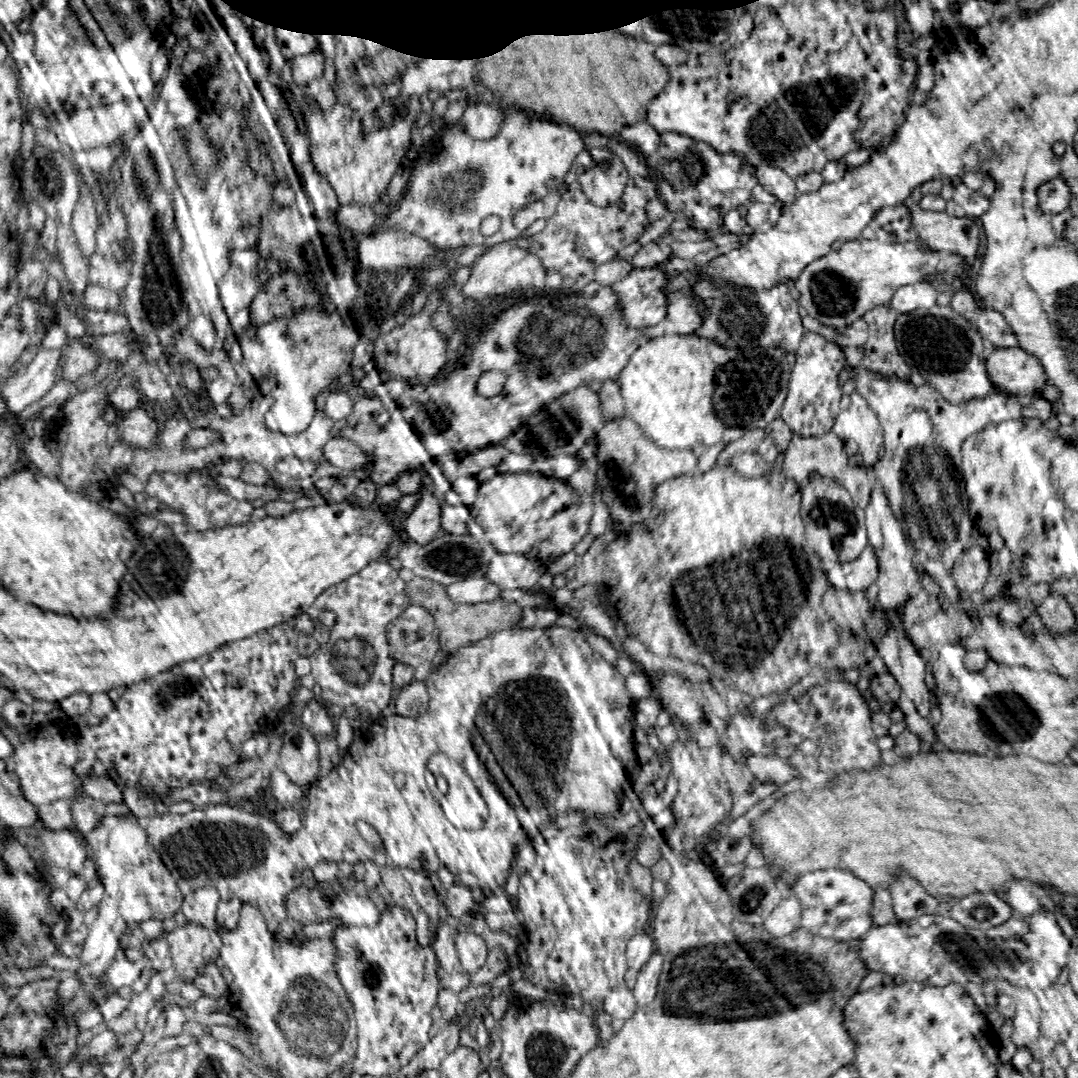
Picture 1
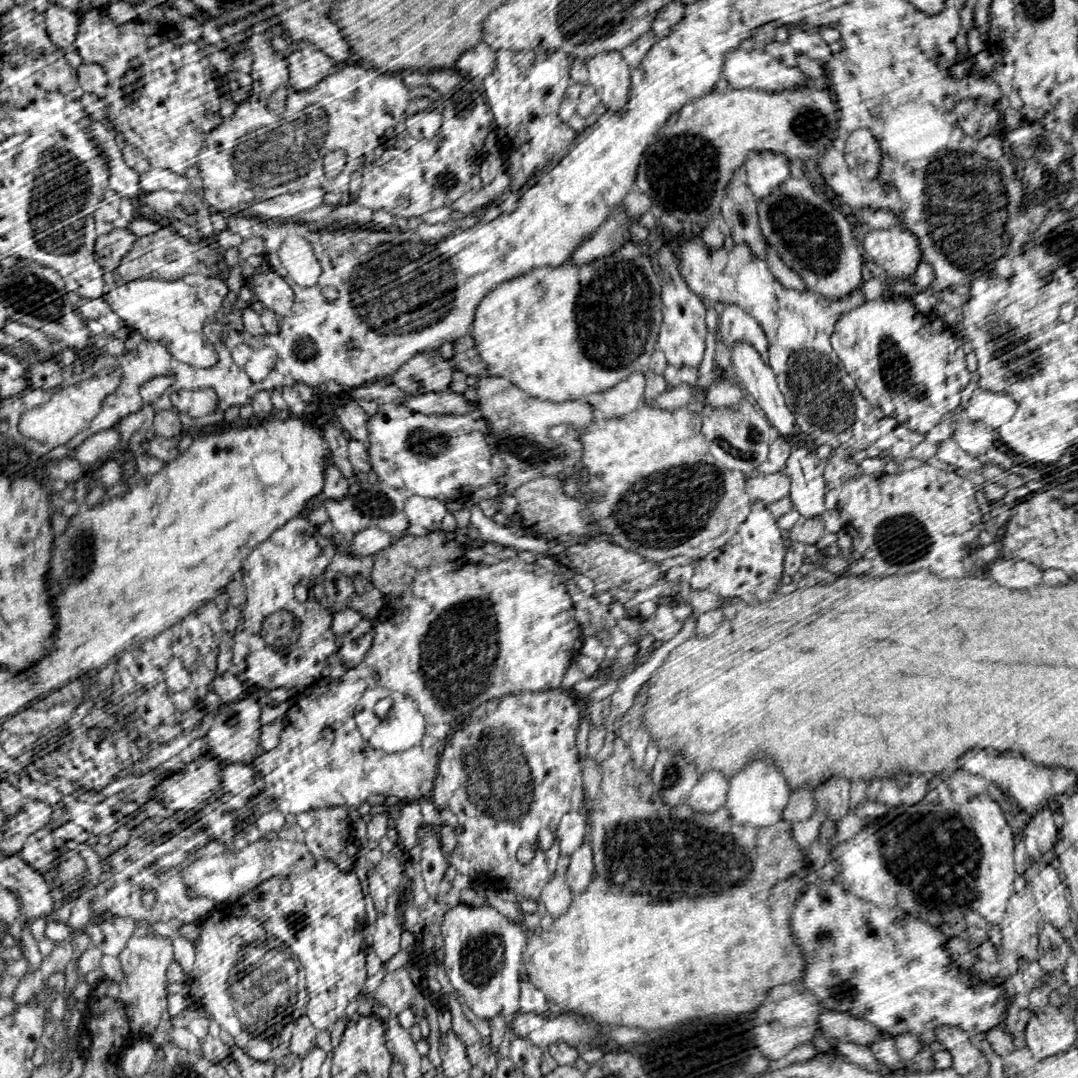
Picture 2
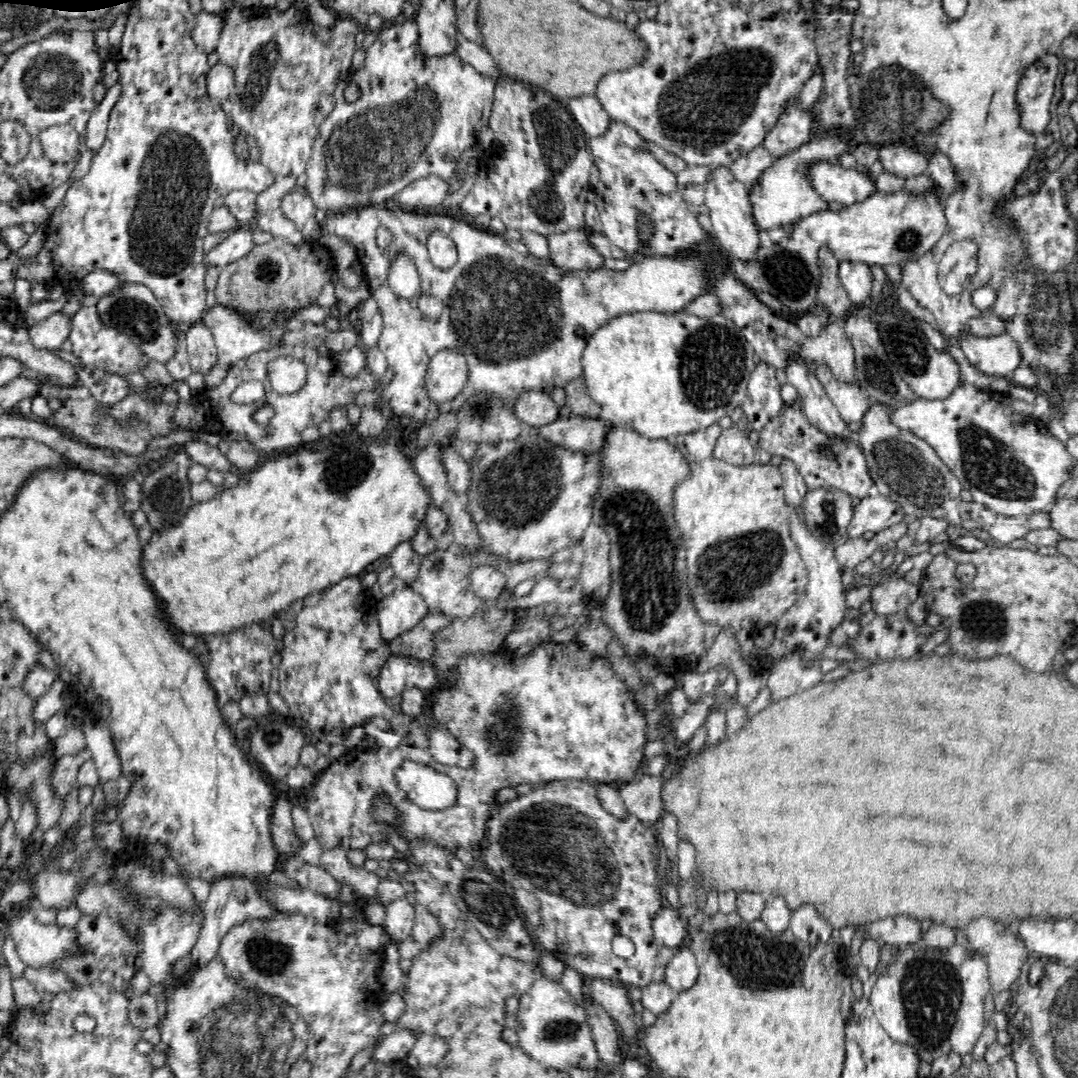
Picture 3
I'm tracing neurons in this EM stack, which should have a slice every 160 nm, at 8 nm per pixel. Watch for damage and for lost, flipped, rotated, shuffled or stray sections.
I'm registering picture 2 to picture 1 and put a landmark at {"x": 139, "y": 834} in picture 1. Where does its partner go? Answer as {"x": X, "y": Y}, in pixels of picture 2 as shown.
{"x": 83, "y": 850}

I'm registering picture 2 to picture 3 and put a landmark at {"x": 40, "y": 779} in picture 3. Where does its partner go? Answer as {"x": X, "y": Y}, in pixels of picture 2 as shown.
{"x": 16, "y": 795}

